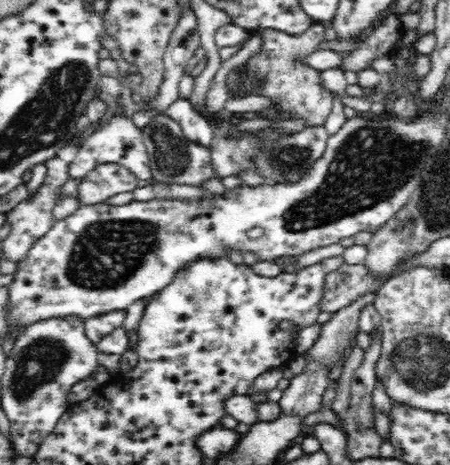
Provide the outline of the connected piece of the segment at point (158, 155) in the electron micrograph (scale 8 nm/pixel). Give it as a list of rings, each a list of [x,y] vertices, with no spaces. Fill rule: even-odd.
[[[166,114],[152,119],[141,129],[143,142],[149,157],[153,181],[178,183],[200,187],[207,179],[218,177],[211,166],[211,150],[184,137],[180,124]]]

